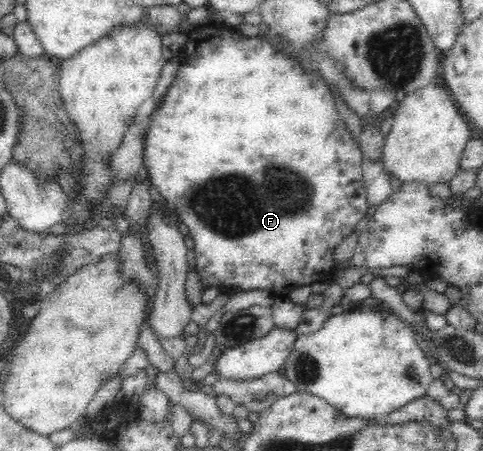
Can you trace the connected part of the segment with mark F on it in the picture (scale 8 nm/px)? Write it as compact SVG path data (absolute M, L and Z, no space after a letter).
M224 26L219 31L218 35L199 41L188 39L182 48L181 62L174 80L160 102L154 103L142 143L143 165L148 181L156 197L161 197L164 204L172 207L177 219L188 228L188 235L195 242L195 270L203 287L235 287L243 291L266 289L279 293L283 288L291 290L304 286L308 289L311 284L321 282L322 277L328 278L332 270L336 270L333 261L336 247L354 233L359 221L367 217L369 204L362 177L363 151L336 112L328 83L318 71L305 73L300 61L276 51L271 43L259 36L250 37Z

